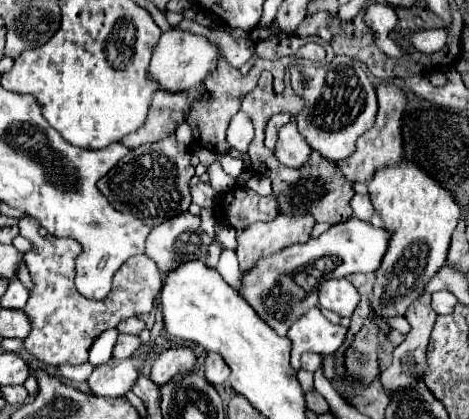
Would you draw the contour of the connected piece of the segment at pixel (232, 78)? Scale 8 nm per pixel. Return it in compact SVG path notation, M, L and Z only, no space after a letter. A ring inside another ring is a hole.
M219 58L217 62L217 68L213 70L213 74L209 74L209 78L203 80L203 86L205 90L209 90L207 94L207 104L201 102L201 98L195 98L193 100L193 106L191 106L191 112L187 116L187 122L189 126L193 128L193 134L195 134L195 142L199 146L205 146L209 150L217 150L219 154L229 154L231 148L229 144L225 142L225 132L227 132L227 126L231 122L231 118L237 114L240 110L243 96L247 92L251 92L255 88L253 80L251 78L258 78L257 68L251 68L249 76L243 76L237 68L233 68L225 58ZM213 80L213 82L211 82Z

